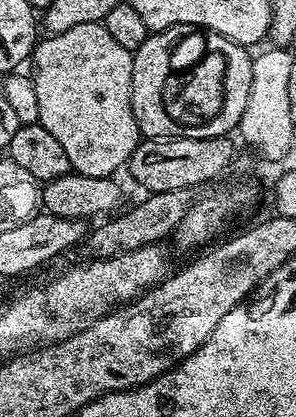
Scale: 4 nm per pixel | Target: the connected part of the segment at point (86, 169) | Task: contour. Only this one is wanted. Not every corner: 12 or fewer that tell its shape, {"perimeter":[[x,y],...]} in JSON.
{"perimeter":[[89,21],[43,36],[32,80],[73,172],[108,177],[140,134],[131,50]]}

